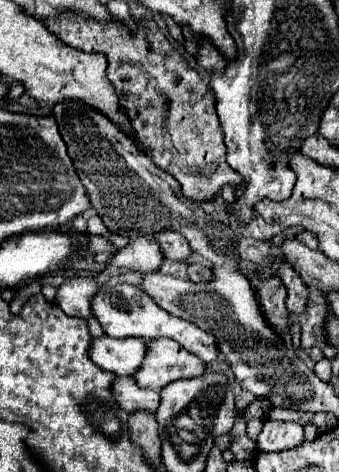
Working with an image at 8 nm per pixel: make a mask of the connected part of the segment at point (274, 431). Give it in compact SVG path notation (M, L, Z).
M266 421L256 443L258 443L258 449L264 453L278 453L284 449L294 449L304 443L304 429L298 423Z

